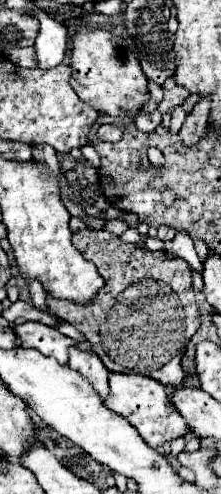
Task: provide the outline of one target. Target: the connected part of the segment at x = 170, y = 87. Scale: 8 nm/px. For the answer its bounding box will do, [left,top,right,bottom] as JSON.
[158,79,188,113]

